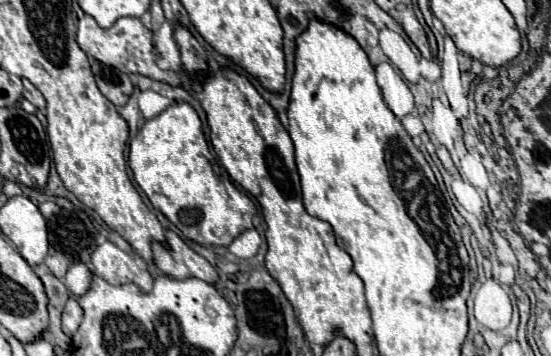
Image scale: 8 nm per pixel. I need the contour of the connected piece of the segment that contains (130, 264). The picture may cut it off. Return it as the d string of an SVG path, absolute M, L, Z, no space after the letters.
M108 240L96 246L96 250L90 254L90 262L94 266L94 272L108 284L136 284L140 292L152 290L152 276L148 270L140 268L132 254L126 254Z

